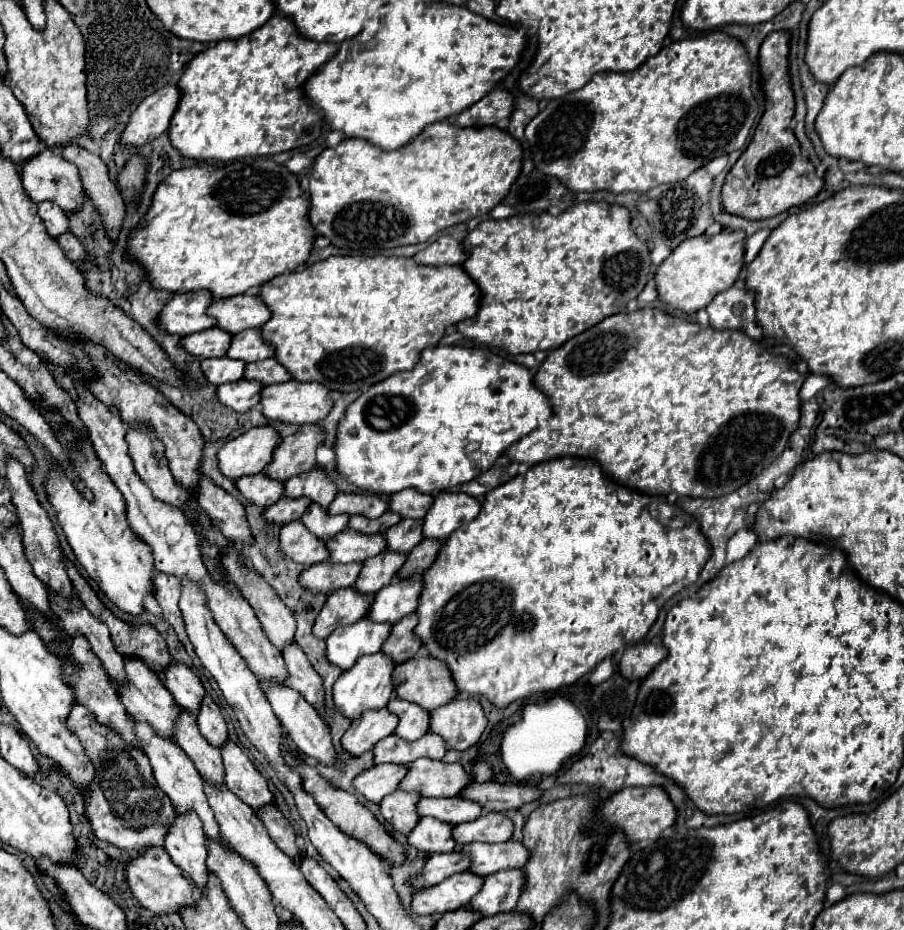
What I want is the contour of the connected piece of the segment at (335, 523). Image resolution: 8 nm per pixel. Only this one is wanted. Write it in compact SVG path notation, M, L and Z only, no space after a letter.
M312 503L302 517L304 525L308 525L308 529L312 529L312 533L316 533L318 537L334 537L336 533L346 529L348 519L350 519L350 515L346 515L346 513L330 515L328 509L322 509L316 503Z

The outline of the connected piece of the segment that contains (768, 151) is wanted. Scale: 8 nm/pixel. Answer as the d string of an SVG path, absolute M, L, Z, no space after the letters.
M774 31L770 33L760 47L760 71L764 79L766 93L766 111L756 127L756 133L730 169L726 183L722 187L722 203L728 213L746 217L746 219L766 219L774 217L790 207L802 205L808 199L816 197L824 187L824 179L816 175L816 167L802 157L800 143L792 131L792 117L796 109L794 91L788 73L788 51L790 51L790 33Z

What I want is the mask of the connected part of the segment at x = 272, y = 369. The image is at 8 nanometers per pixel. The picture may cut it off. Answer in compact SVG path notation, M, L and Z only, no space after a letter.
M272 357L272 359L248 363L244 379L254 379L264 385L272 385L272 383L288 381L288 379L292 379L292 375L288 375L288 369L278 359Z

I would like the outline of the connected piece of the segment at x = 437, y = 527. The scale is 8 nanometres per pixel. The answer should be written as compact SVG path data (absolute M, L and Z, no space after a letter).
M438 493L432 511L428 511L424 517L424 537L444 541L460 525L474 521L480 509L482 501L466 493Z

